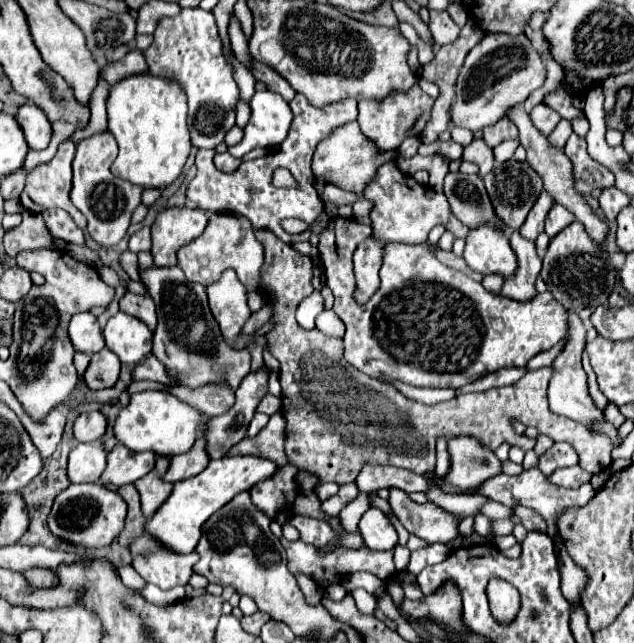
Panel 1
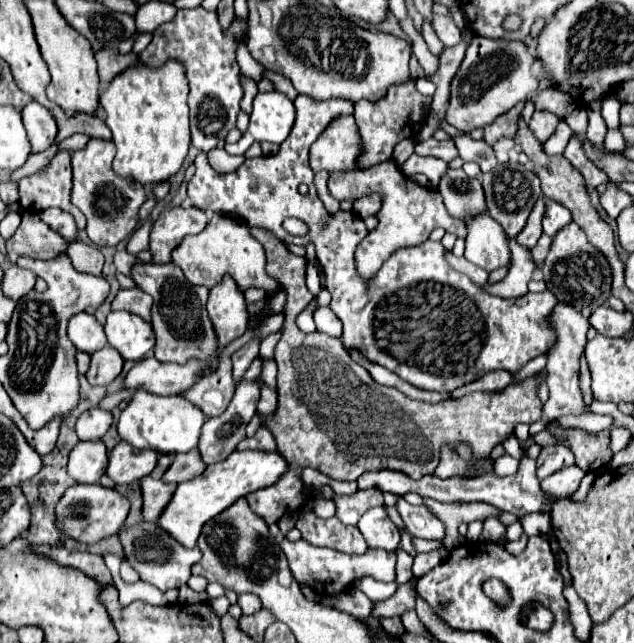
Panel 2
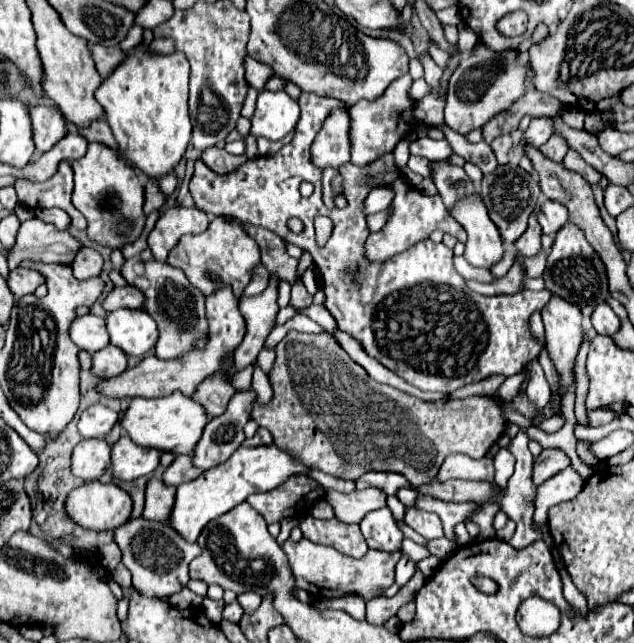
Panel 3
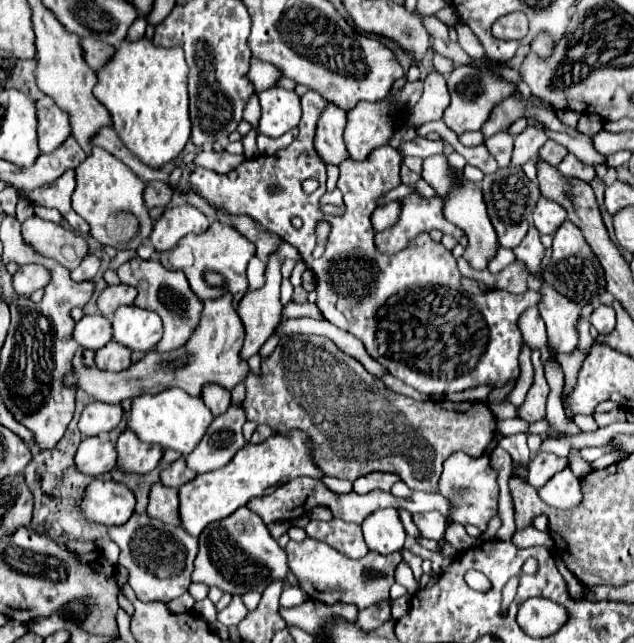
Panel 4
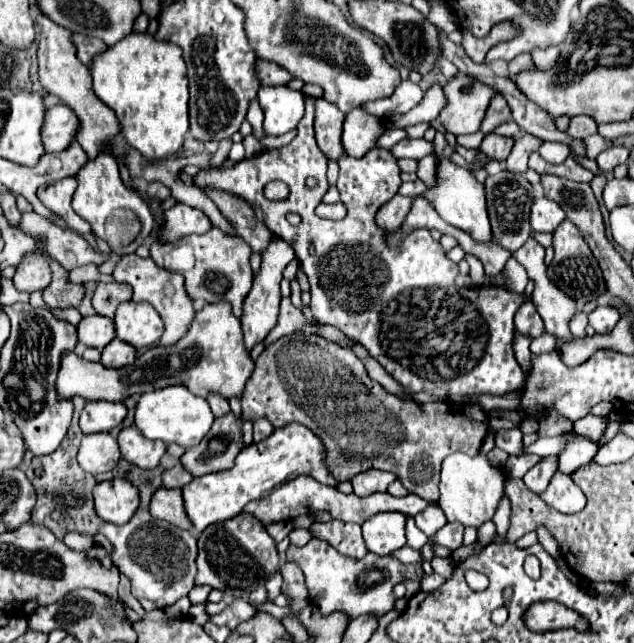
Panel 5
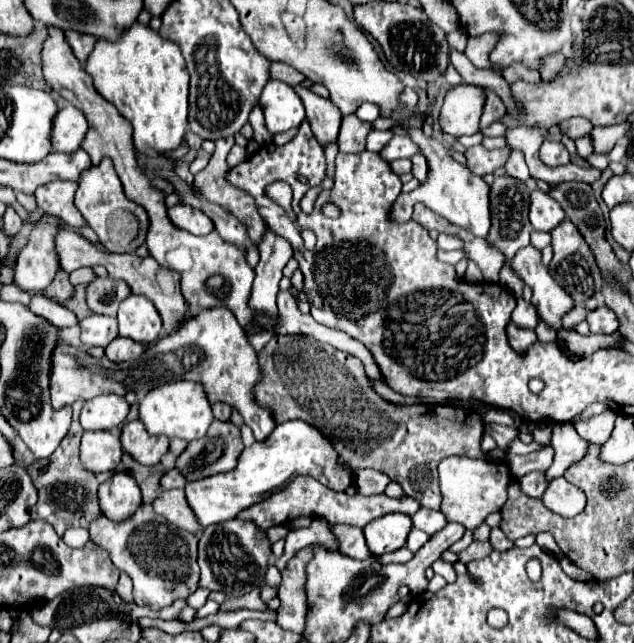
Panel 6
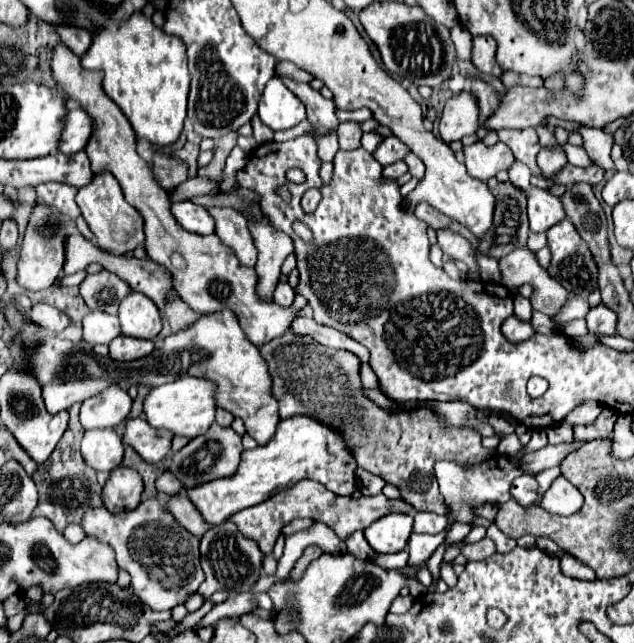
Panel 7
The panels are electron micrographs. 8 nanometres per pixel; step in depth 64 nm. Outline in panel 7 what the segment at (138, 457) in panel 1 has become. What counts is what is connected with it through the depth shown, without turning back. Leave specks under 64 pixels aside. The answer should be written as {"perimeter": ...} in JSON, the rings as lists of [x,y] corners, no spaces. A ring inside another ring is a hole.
{"perimeter":[[[134,418],[126,422],[124,432],[124,446],[134,448],[142,460],[146,462],[160,462],[170,452],[172,434],[168,432],[156,432],[148,426],[144,418]]]}

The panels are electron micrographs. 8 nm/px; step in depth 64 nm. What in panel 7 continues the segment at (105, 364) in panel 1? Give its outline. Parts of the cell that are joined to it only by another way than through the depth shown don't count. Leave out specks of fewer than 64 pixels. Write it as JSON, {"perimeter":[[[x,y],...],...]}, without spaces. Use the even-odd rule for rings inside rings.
{"perimeter":[[[116,336],[110,342],[110,358],[120,362],[130,362],[148,356],[154,350],[154,344],[150,340],[132,340],[128,336]]]}

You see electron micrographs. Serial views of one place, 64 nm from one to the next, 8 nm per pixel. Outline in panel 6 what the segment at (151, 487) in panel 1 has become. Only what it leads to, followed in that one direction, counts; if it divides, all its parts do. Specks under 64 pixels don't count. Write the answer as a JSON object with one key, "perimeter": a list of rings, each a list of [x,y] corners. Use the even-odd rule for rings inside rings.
{"perimeter":[[[162,490],[162,494],[152,504],[154,512],[162,518],[166,518],[170,524],[188,530],[198,532],[200,524],[196,524],[196,518],[192,516],[192,510],[188,508],[184,490]]]}

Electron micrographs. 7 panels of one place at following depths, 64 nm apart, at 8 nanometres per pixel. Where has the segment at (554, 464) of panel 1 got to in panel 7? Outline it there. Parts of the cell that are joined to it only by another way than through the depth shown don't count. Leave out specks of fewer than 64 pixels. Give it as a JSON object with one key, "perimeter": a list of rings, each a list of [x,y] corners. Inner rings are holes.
{"perimeter":[[[522,474],[522,476],[518,476],[518,478],[512,482],[510,494],[512,494],[512,496],[518,500],[518,504],[522,504],[522,506],[536,502],[536,498],[538,498],[538,480],[536,480],[536,476],[532,476],[532,474]]]}

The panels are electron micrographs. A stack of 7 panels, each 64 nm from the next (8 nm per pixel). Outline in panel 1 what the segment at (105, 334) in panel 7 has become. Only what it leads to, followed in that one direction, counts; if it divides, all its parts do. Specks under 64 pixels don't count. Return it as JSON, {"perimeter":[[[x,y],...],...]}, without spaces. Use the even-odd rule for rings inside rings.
{"perimeter":[[[82,312],[82,314],[72,316],[68,334],[74,344],[74,350],[78,350],[78,352],[96,354],[104,348],[104,338],[102,338],[98,320],[90,312]]]}

